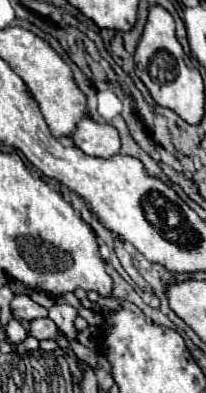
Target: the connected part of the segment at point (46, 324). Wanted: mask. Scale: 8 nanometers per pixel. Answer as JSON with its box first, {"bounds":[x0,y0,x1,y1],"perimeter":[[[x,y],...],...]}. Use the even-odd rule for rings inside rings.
{"bounds":[30,318,58,340],"perimeter":[[[38,318],[38,320],[30,322],[30,334],[36,340],[44,340],[44,338],[56,340],[58,338],[58,326],[50,318]]]}

